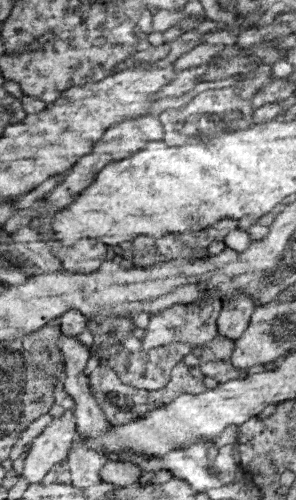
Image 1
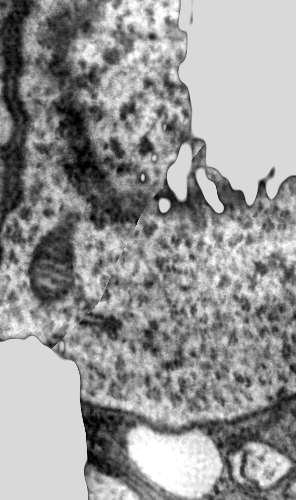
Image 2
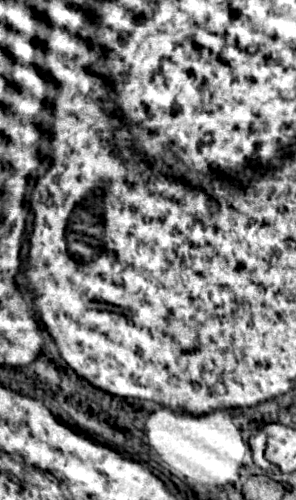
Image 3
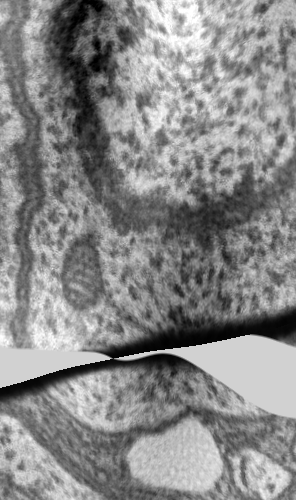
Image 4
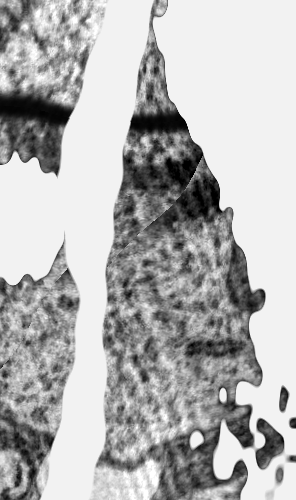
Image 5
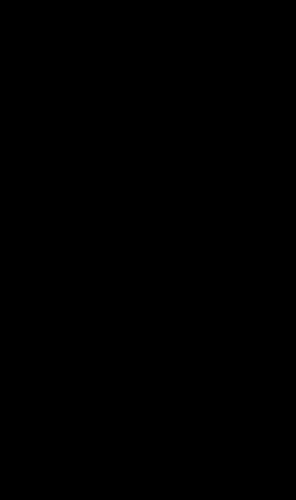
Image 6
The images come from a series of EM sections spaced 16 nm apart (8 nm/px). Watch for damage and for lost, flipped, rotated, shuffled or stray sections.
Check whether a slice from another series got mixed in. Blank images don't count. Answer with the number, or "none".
1

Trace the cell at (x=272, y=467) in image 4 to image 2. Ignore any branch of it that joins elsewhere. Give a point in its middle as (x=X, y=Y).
(x=267, y=466)

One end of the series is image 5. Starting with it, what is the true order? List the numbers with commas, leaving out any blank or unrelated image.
5, 4, 2, 3

